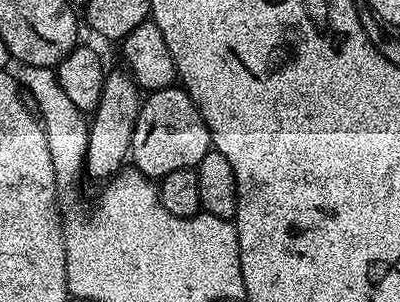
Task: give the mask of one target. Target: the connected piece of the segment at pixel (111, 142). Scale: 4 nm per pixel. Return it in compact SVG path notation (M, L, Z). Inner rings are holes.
M126 71L120 73L105 72L102 83L102 95L95 113L91 114L88 126L88 146L84 156L87 176L92 176L99 183L107 182L125 168L132 151L134 127L138 123L142 90L136 80Z

